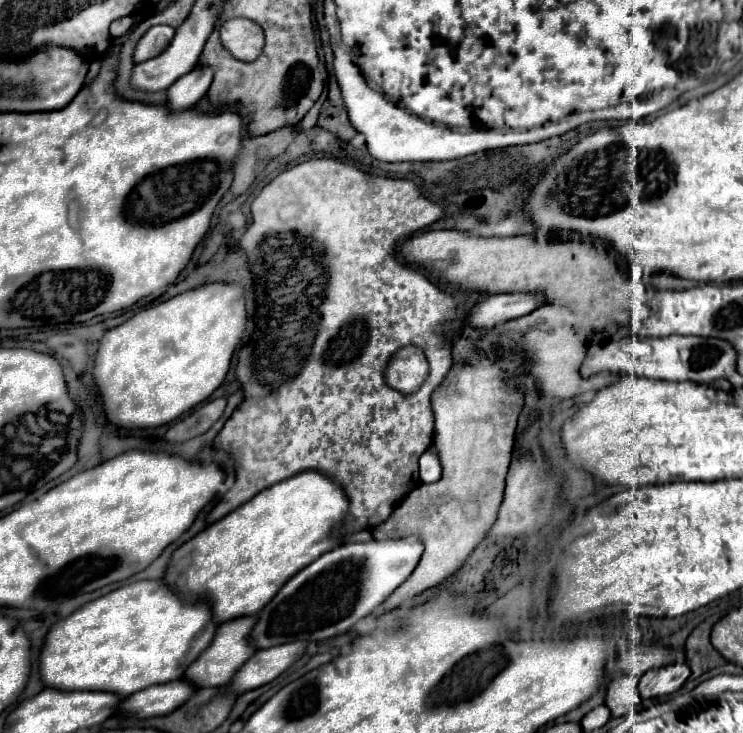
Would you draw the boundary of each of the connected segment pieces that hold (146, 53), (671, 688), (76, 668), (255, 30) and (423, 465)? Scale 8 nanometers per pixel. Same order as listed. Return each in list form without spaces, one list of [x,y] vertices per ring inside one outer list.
[[[153,26],[153,28],[149,28],[139,38],[139,42],[135,46],[135,52],[133,52],[135,62],[139,64],[139,62],[145,62],[145,60],[151,60],[151,58],[159,56],[169,46],[173,36],[175,36],[175,28],[171,28],[171,26]]]
[[[673,662],[661,668],[653,668],[641,676],[641,696],[643,698],[657,698],[657,696],[667,696],[673,694],[675,690],[681,688],[681,684],[689,678],[691,670],[687,662]]]
[[[141,580],[91,600],[71,616],[55,622],[45,636],[45,646],[39,656],[39,674],[47,688],[111,692],[127,698],[141,688],[179,680],[187,666],[211,644],[215,630],[217,626],[211,620],[207,604],[187,604],[179,600],[163,580]]]
[[[231,18],[219,28],[221,44],[241,62],[253,62],[263,50],[263,30],[253,20]]]
[[[425,452],[419,458],[419,474],[421,474],[423,482],[435,482],[441,478],[441,464],[439,464],[437,454]]]

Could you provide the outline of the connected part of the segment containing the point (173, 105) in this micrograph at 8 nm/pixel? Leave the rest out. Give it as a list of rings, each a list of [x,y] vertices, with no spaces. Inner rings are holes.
[[[195,68],[193,72],[181,76],[167,90],[167,106],[169,110],[189,110],[203,98],[211,86],[213,72],[209,68]]]

